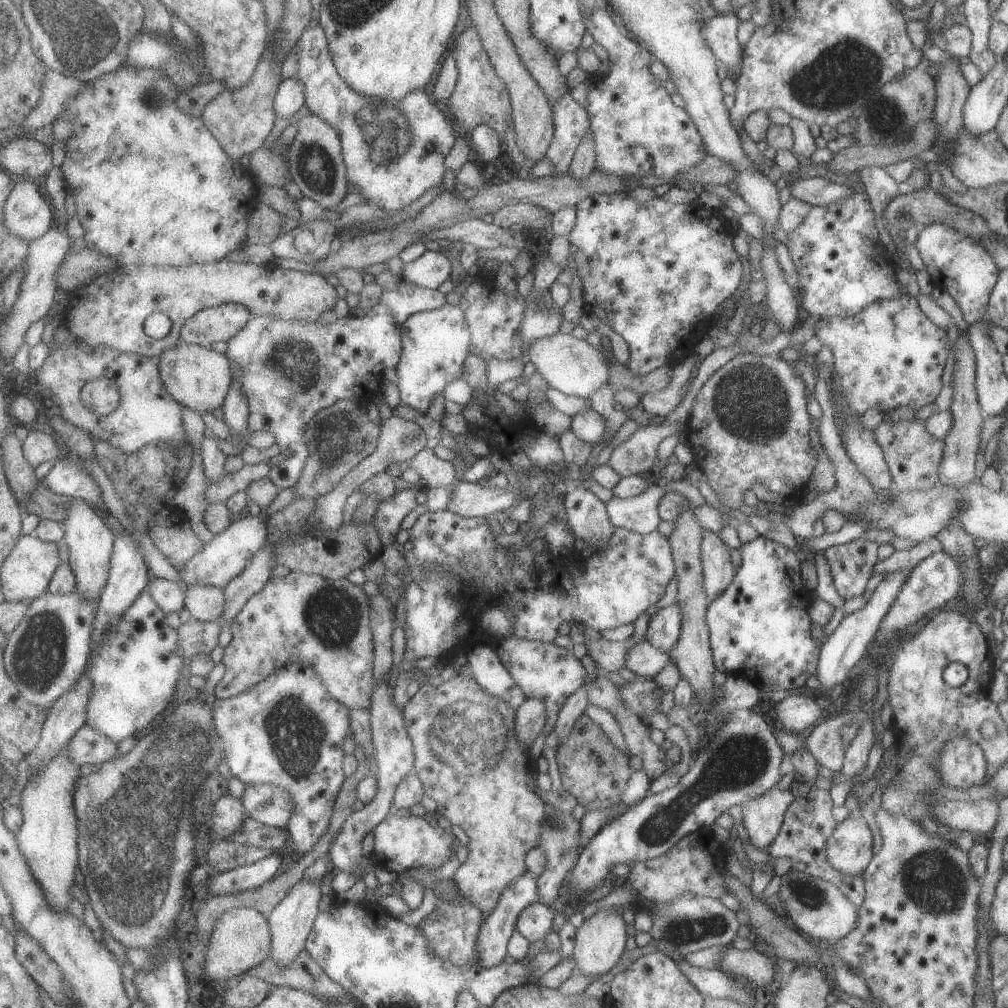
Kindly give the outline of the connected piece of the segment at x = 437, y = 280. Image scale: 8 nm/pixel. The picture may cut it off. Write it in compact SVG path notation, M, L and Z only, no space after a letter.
M427 251L420 258L406 263L401 272L409 280L427 289L437 289L454 274L452 260L440 251Z

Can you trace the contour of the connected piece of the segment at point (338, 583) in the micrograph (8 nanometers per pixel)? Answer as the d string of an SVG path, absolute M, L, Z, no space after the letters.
M292 571L285 577L273 577L270 582L250 599L246 608L233 622L235 637L226 647L223 660L226 673L218 683L215 694L218 699L230 699L268 680L277 670L290 662L306 662L318 670L325 679L330 694L351 709L373 709L373 696L377 688L377 646L372 626L371 596L363 585L356 585L348 577L334 580L322 575L311 575L302 571Z

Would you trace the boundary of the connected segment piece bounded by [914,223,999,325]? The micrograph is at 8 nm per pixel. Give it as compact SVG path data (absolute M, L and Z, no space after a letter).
M934 223L919 230L914 243L936 288L946 290L962 311L964 320L972 325L988 317L991 292L998 282L999 268L988 250L973 238L945 224Z

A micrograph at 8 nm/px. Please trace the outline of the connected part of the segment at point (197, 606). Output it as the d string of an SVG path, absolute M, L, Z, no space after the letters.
M199 584L187 590L187 608L200 621L218 621L227 608L227 590Z

